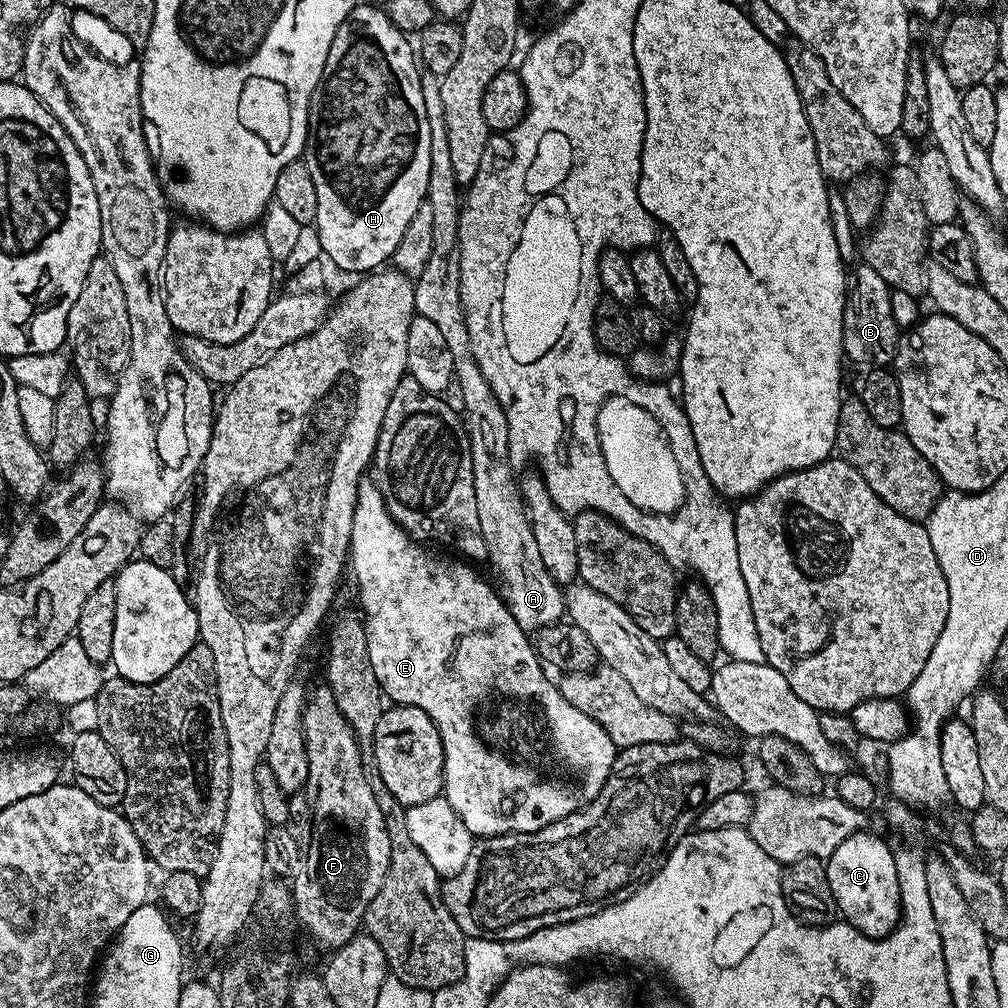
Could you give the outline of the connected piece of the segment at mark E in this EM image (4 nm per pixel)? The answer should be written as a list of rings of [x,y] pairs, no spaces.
[[[361,482],[358,486],[358,494],[356,495],[356,509],[354,510],[354,522],[352,523],[352,542],[350,545],[350,568],[352,564],[352,572],[356,575],[356,584],[360,587],[360,605],[359,611],[362,613],[364,629],[366,630],[366,646],[370,650],[370,666],[374,666],[374,678],[378,678],[380,683],[380,691],[385,697],[388,696],[389,701],[396,704],[409,704],[410,706],[418,706],[418,710],[426,710],[426,714],[430,714],[430,718],[434,722],[434,726],[438,730],[438,734],[442,738],[442,746],[444,747],[444,786],[442,789],[443,799],[450,802],[450,806],[458,814],[458,818],[462,818],[462,822],[466,826],[466,830],[470,830],[473,837],[483,838],[488,836],[510,835],[512,832],[534,832],[542,830],[543,827],[562,819],[571,812],[578,812],[580,808],[591,803],[593,799],[602,790],[607,782],[608,776],[612,772],[617,762],[618,749],[616,743],[610,738],[610,734],[606,734],[606,730],[602,730],[602,726],[598,726],[598,722],[594,722],[594,718],[586,718],[586,714],[582,714],[582,710],[570,706],[570,702],[566,702],[566,698],[562,698],[560,689],[555,679],[548,680],[549,673],[546,671],[545,665],[542,663],[539,656],[536,655],[536,649],[533,641],[530,639],[529,633],[525,632],[522,626],[518,626],[518,622],[514,622],[514,614],[510,614],[508,605],[505,604],[503,595],[495,587],[492,588],[475,572],[471,563],[465,562],[463,559],[455,558],[451,560],[448,556],[435,556],[432,552],[427,552],[424,549],[423,543],[417,542],[397,524],[396,519],[388,512],[386,502],[382,498],[382,494],[376,489],[375,483]]]

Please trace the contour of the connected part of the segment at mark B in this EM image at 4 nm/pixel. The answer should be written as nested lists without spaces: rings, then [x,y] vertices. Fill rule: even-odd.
[[[860,262],[855,268],[856,277],[851,277],[844,301],[844,355],[851,363],[868,364],[864,366],[891,365],[898,343],[898,327],[891,313],[893,289],[869,264]]]

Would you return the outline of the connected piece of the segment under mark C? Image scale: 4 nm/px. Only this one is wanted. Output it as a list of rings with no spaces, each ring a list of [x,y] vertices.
[[[872,830],[855,832],[826,861],[826,878],[830,882],[832,903],[841,912],[843,923],[857,928],[863,936],[889,936],[900,922],[900,887],[893,845],[888,845]]]

